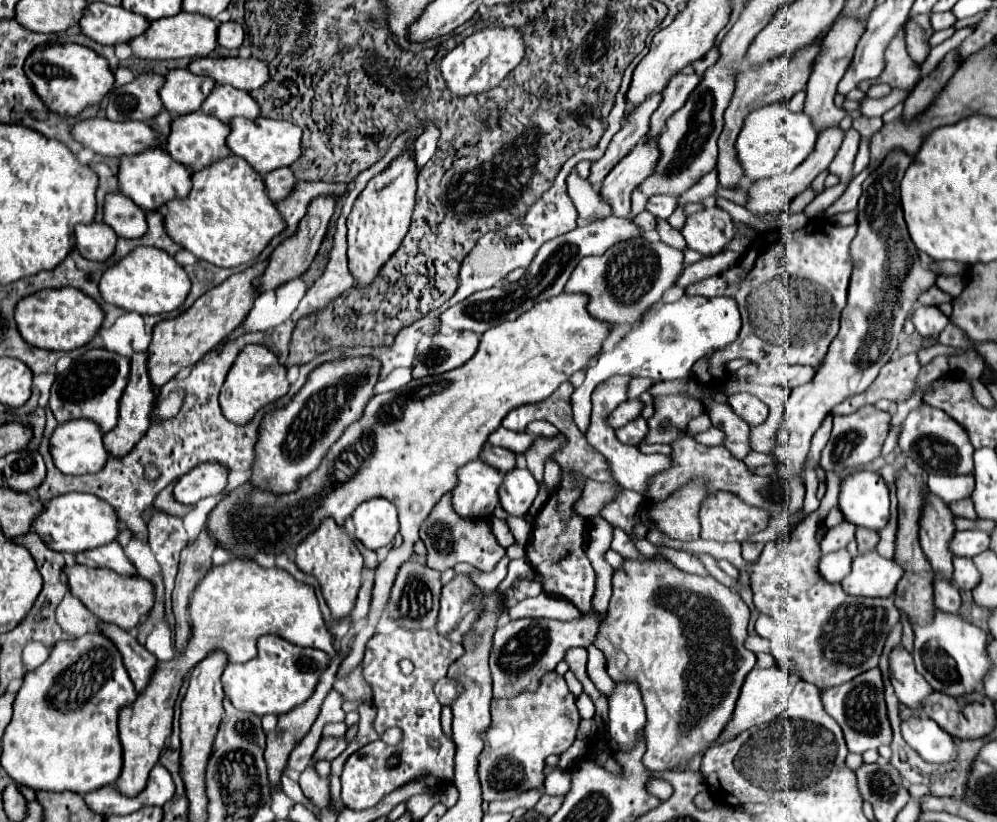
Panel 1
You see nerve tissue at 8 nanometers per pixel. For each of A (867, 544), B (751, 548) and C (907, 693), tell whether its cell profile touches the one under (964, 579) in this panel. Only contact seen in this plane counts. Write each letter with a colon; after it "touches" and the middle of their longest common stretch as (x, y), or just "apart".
A: apart
B: apart
C: apart

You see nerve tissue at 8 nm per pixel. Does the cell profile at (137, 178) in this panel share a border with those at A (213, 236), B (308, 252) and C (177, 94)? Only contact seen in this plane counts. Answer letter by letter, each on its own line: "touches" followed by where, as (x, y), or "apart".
A: touches (179, 196)
B: apart
C: apart

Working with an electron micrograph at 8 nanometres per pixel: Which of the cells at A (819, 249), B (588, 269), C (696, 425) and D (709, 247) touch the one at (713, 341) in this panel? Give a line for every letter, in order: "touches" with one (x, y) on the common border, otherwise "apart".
A: touches (739, 330)
B: touches (642, 315)
C: apart
D: apart

